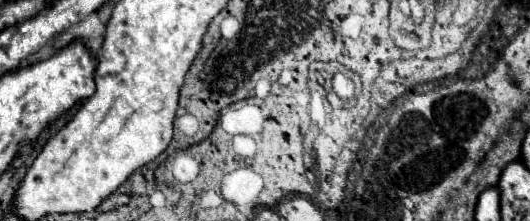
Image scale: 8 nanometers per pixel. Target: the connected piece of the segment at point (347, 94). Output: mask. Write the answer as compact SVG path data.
M337 74L337 76L333 78L333 88L335 88L337 96L339 96L339 98L343 98L343 100L353 98L353 94L355 94L353 82L351 82L347 76L343 76L343 74Z

